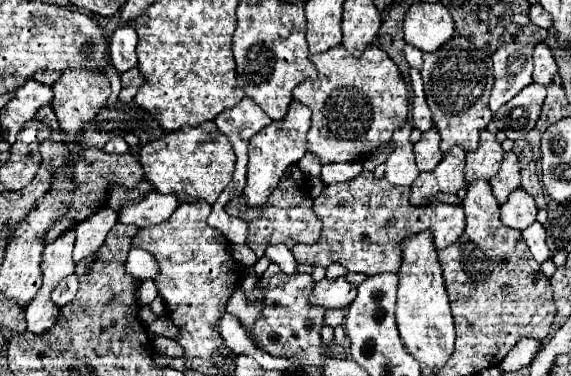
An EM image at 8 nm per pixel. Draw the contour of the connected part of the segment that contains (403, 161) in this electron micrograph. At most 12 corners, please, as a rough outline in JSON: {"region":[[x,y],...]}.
{"region":[[396,129],[396,151],[386,159],[384,177],[394,185],[412,185],[420,175],[410,131]]}

